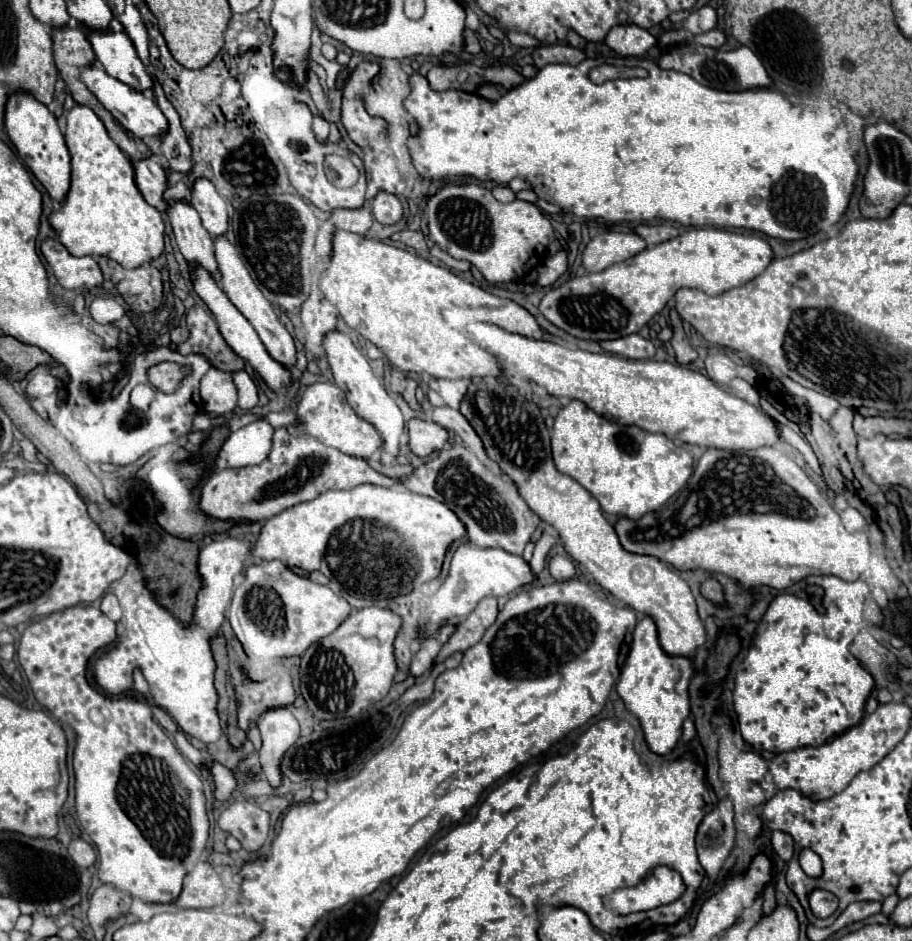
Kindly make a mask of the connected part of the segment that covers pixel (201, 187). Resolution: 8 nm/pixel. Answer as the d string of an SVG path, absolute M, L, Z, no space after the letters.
M196 180L192 188L192 200L190 204L196 208L196 212L202 218L202 226L212 236L224 236L228 230L228 210L224 198L214 190L212 182L208 180Z

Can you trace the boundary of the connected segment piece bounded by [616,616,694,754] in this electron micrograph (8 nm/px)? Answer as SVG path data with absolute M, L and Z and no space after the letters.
M644 616L636 628L630 646L626 664L622 668L620 680L616 690L624 700L626 708L638 716L644 736L652 752L668 754L682 732L682 722L690 714L690 700L688 700L688 684L694 674L694 660L686 656L670 656L664 652L658 640L656 624L650 616Z

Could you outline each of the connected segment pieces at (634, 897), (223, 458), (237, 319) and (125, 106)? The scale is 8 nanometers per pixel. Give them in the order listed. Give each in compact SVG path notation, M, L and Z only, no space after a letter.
M660 866L642 884L634 888L620 888L606 902L614 912L630 914L630 912L640 912L662 904L670 904L682 892L684 892L684 884L680 874Z
M256 420L232 432L216 458L216 470L242 468L266 460L272 448L272 432L274 428L266 420Z
M198 268L198 270L192 272L192 282L194 282L196 294L208 304L210 312L214 314L214 318L216 318L216 322L218 322L218 328L220 328L220 334L224 336L224 340L228 342L228 346L230 346L240 358L244 358L246 362L250 362L250 366L264 378L264 382L266 382L272 390L278 390L282 384L288 386L288 384L290 384L290 372L288 372L288 368L284 368L282 364L278 364L276 360L270 358L270 354L266 352L266 348L264 348L264 344L260 342L260 338L258 338L256 330L252 328L252 324L250 324L250 322L238 312L238 308L228 300L228 296L222 292L220 284L214 282L214 280L210 278L210 274L208 274L206 270L202 270L202 268Z
M90 66L90 68L84 68L82 70L82 82L90 88L90 92L104 104L104 108L108 112L112 112L112 116L128 130L132 132L134 136L138 138L150 138L154 142L158 142L164 134L164 130L168 128L168 120L166 116L162 114L162 110L158 108L158 104L152 100L152 94L150 92L134 92L130 86L118 82L116 78L108 76L104 72L104 68L100 66Z

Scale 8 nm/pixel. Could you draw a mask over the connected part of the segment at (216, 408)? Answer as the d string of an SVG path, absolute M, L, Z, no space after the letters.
M210 368L200 382L200 396L206 412L210 414L230 414L236 408L236 386L230 372Z

